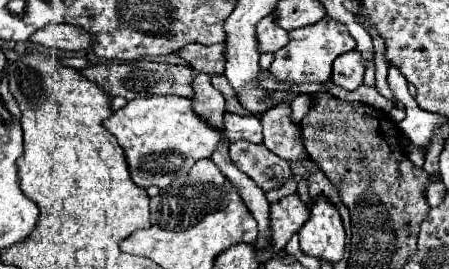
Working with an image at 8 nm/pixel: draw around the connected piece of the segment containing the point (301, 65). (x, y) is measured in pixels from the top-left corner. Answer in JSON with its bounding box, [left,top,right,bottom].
[271,16,355,84]

